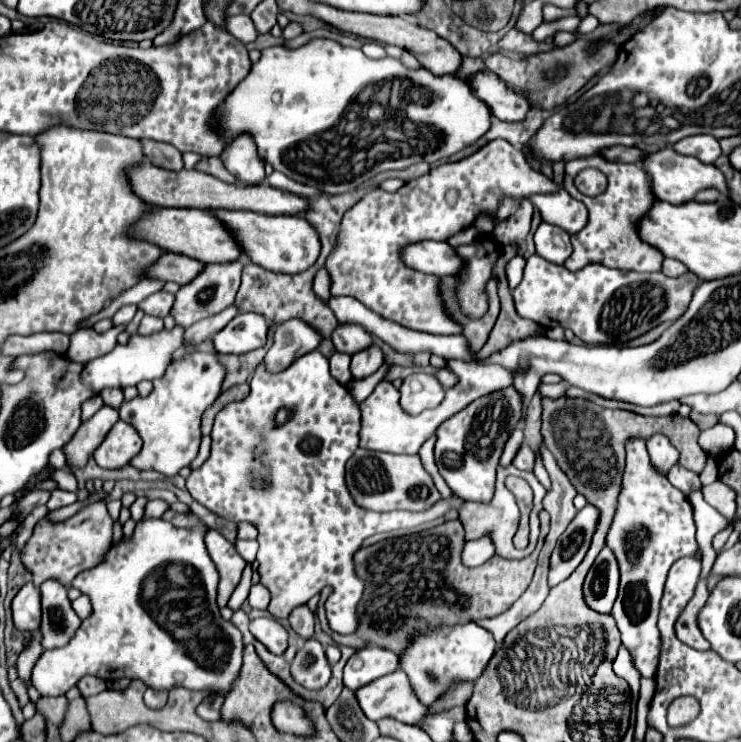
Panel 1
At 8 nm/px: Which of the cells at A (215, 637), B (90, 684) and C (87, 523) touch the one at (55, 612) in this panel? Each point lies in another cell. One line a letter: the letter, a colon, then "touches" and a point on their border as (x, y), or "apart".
A: touches (68, 642)
B: apart
C: touches (56, 581)

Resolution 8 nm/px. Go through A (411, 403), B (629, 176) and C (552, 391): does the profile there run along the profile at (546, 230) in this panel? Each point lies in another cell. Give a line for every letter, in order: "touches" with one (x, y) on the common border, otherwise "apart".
A: apart
B: touches (571, 249)
C: apart

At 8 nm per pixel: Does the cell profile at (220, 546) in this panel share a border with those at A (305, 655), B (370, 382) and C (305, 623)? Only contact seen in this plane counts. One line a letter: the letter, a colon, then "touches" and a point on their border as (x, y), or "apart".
A: apart
B: apart
C: apart

